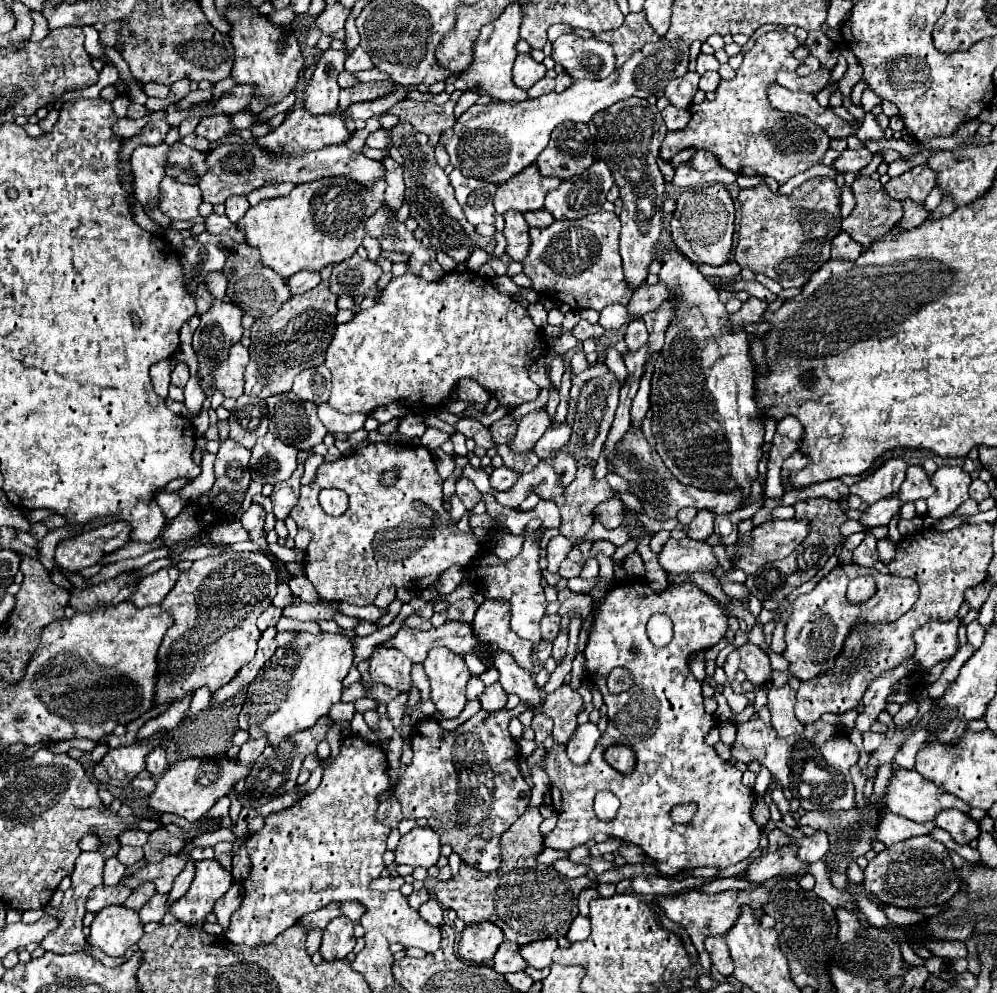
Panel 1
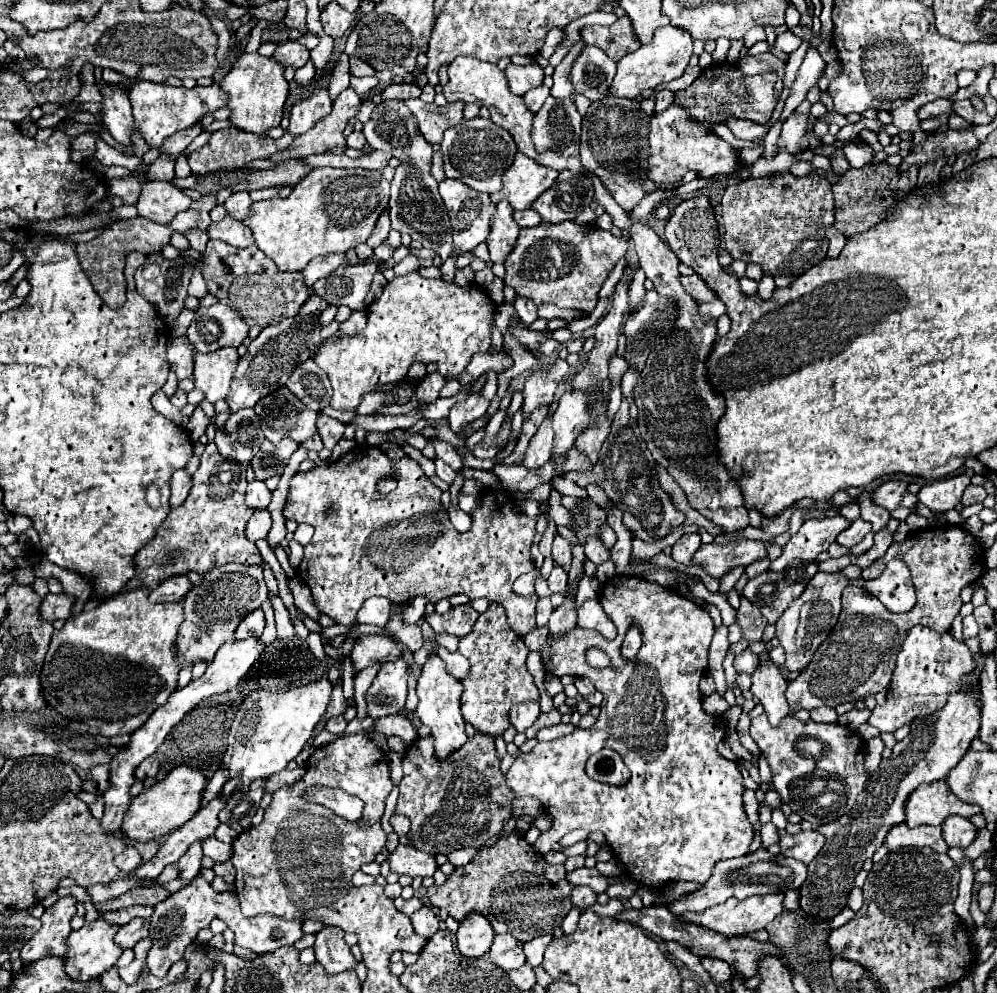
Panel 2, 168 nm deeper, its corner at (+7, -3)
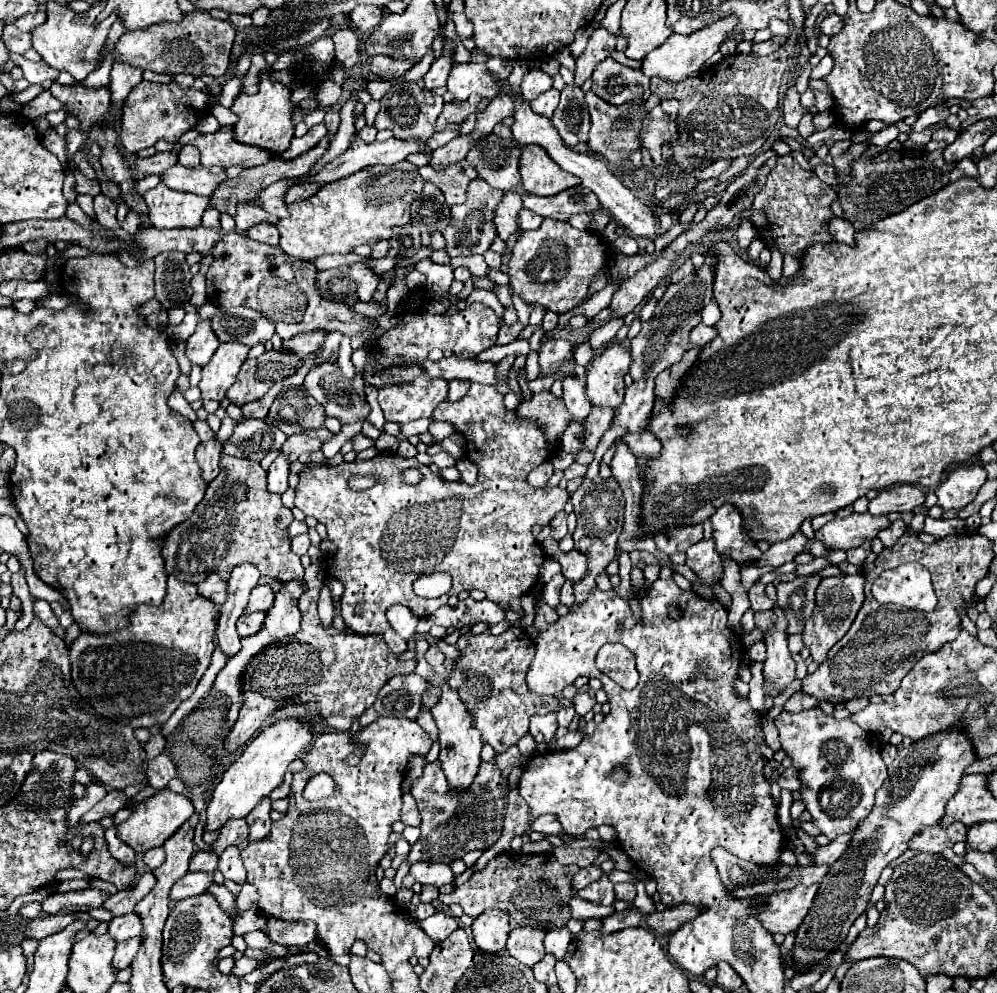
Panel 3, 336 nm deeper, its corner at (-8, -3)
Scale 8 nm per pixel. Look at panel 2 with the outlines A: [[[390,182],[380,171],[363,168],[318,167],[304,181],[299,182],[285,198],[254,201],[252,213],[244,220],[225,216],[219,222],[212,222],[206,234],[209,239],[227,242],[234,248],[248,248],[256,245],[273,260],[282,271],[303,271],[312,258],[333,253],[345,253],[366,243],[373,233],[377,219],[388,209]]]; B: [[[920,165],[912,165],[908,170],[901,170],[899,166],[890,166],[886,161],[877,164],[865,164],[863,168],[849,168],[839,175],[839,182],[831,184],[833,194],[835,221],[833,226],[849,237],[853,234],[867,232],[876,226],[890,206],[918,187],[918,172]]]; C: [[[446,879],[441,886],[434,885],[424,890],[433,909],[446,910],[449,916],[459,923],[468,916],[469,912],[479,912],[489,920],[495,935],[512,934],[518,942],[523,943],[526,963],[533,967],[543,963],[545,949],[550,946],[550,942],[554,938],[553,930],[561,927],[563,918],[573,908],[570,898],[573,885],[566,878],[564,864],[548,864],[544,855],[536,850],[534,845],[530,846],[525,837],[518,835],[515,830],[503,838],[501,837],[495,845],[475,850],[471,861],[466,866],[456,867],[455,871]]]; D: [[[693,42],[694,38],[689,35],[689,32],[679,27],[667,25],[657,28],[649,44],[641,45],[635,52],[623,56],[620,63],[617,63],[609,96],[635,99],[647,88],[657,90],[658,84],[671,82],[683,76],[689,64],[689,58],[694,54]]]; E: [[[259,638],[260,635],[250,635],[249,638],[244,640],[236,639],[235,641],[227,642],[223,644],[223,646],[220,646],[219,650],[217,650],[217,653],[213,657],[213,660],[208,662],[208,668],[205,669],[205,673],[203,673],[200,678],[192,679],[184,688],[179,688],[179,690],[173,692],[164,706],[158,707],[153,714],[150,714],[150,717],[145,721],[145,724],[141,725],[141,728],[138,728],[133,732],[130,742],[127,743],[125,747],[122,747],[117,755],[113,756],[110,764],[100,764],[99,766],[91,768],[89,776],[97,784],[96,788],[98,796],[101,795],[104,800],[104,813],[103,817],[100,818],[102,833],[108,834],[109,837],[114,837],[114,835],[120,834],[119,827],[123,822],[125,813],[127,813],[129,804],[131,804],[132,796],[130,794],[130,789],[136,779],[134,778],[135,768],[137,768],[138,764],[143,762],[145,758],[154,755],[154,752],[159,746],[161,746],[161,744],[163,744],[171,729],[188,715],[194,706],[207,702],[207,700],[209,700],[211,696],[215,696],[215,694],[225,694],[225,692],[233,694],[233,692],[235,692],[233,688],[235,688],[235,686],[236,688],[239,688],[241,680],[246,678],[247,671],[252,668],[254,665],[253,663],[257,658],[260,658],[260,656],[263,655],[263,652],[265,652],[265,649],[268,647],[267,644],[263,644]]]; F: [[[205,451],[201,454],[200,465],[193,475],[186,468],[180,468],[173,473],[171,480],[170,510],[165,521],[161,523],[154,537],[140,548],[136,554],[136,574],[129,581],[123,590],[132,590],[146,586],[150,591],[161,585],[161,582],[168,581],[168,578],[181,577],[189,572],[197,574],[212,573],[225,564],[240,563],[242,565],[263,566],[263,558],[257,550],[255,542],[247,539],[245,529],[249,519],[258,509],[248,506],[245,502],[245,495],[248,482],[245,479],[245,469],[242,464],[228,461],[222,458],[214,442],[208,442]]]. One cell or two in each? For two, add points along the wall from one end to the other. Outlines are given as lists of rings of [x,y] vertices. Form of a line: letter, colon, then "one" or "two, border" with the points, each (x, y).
A: two, border (241, 221), (252, 232), (254, 244)
B: one
C: two, border (552, 934), (542, 933), (523, 943)
D: one
E: two, border (108, 764), (109, 785), (102, 795)
F: two, border (192, 475), (192, 485), (186, 497), (180, 505), (172, 508)

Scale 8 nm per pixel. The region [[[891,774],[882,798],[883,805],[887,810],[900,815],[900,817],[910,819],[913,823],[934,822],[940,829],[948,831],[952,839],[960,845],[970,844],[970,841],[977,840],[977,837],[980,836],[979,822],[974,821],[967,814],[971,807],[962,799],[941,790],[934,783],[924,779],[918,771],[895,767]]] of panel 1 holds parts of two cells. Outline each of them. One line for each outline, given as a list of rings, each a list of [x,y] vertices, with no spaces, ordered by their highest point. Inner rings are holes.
[[[895,767],[891,774],[887,784],[888,786],[886,786],[886,792],[882,798],[883,805],[887,810],[900,815],[900,817],[910,819],[913,823],[922,824],[933,822],[937,812],[946,809],[957,809],[964,813],[967,813],[971,809],[959,797],[946,793],[940,787],[934,785],[934,783],[924,779],[918,771]]]
[[[946,809],[937,812],[933,820],[935,825],[950,833],[950,836],[957,844],[970,844],[970,841],[977,840],[980,836],[981,828],[979,822],[971,819],[967,813],[957,809]]]

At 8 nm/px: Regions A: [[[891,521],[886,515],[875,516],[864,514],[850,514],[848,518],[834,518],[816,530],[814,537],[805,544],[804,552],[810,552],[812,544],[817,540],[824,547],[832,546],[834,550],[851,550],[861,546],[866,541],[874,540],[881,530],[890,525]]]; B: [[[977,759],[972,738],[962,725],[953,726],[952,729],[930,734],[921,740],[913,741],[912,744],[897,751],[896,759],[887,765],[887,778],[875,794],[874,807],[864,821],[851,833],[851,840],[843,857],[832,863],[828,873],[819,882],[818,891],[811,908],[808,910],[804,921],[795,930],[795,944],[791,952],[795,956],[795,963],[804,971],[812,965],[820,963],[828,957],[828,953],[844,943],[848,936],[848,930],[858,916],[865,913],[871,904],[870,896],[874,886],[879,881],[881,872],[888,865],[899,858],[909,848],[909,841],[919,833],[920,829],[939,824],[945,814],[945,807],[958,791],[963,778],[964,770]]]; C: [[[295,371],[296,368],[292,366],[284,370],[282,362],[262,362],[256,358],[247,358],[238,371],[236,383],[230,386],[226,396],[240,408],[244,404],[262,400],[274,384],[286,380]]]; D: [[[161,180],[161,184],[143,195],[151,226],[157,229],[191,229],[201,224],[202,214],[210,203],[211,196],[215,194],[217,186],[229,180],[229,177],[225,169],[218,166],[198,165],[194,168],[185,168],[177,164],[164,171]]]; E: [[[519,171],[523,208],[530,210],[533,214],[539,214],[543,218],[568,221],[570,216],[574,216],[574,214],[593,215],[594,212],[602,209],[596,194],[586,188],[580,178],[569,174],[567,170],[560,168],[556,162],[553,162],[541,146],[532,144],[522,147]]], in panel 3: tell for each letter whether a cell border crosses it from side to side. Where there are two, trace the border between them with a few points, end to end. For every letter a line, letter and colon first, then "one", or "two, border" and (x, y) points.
A: one
B: one
C: one
D: two, border (162, 183), (173, 189), (191, 191), (209, 198)
E: two, border (581, 183), (577, 183), (551, 196), (536, 196), (524, 191), (522, 192)

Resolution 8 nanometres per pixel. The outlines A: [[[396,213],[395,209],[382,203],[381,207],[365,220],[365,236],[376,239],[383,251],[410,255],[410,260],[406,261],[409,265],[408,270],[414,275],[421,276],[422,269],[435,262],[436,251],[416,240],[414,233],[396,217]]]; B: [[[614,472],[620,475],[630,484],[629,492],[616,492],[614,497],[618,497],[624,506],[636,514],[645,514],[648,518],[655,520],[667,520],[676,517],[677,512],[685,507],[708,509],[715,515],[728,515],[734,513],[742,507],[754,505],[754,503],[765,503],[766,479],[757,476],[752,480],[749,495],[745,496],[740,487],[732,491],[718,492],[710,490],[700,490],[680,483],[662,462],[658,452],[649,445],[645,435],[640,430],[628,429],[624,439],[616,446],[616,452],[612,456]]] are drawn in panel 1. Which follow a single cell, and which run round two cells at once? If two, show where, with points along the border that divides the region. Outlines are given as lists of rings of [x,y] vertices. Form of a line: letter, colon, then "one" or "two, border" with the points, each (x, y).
A: one
B: two, border (628, 492), (633, 493), (638, 498), (645, 509), (645, 513)

